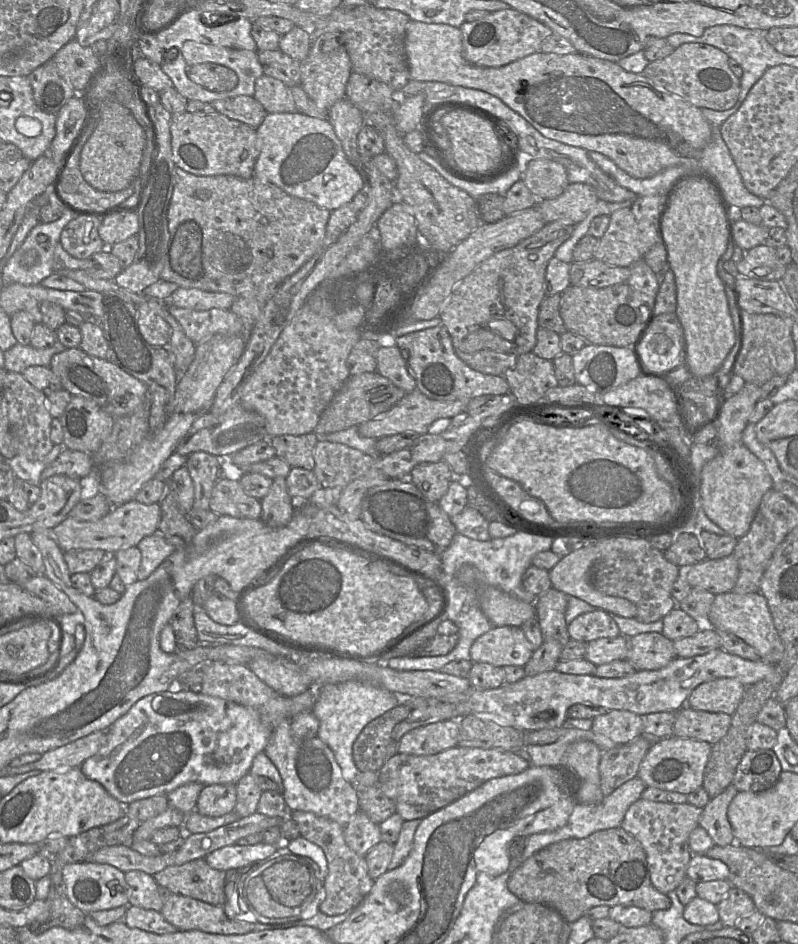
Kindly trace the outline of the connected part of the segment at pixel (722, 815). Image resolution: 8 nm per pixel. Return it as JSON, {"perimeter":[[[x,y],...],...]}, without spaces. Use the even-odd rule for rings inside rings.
{"perimeter":[[[730,784],[702,809],[699,825],[707,831],[715,845],[727,846],[735,842],[727,811],[737,793],[735,786]]]}

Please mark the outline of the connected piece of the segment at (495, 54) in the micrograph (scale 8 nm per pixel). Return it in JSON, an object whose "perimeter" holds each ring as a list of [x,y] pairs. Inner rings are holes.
{"perimeter":[[[513,8],[490,12],[473,22],[465,21],[459,27],[462,33],[463,56],[472,65],[498,68],[539,51],[543,41],[553,31],[540,21]]]}

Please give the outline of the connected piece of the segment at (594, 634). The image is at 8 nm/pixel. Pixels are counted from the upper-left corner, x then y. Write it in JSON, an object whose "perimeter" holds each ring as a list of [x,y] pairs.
{"perimeter":[[[601,609],[579,615],[567,626],[570,639],[588,643],[599,638],[620,635],[619,628],[610,615]]]}

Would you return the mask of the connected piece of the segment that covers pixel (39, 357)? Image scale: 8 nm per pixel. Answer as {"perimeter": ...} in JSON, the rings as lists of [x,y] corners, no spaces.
{"perimeter":[[[56,343],[53,347],[45,349],[35,349],[20,344],[14,345],[12,348],[4,352],[4,368],[8,372],[23,373],[23,371],[32,366],[49,366],[52,357],[66,349],[60,343]]]}

